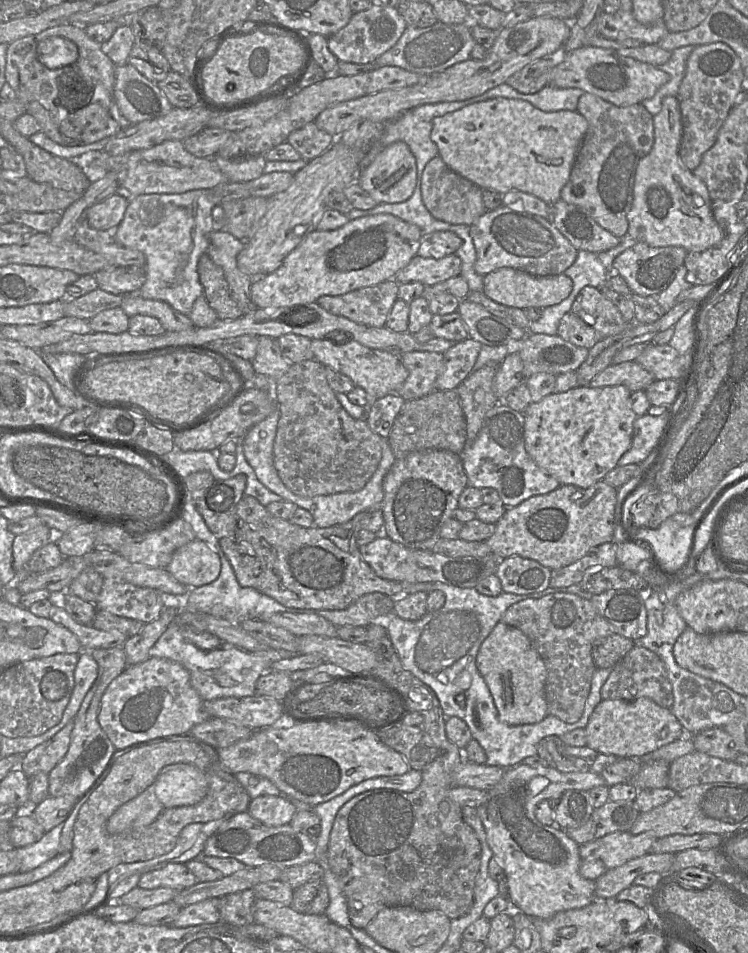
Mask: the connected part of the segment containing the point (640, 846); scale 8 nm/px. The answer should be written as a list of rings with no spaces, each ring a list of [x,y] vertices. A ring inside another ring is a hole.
[[[617,831],[581,844],[579,854],[582,860],[601,860],[608,870],[649,853],[656,839],[652,833],[634,835],[629,831]]]

